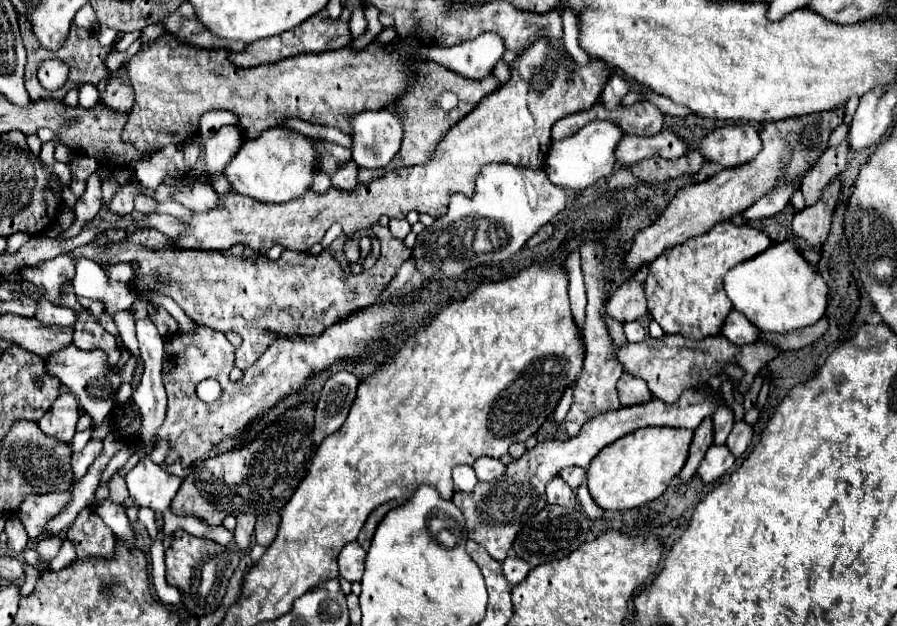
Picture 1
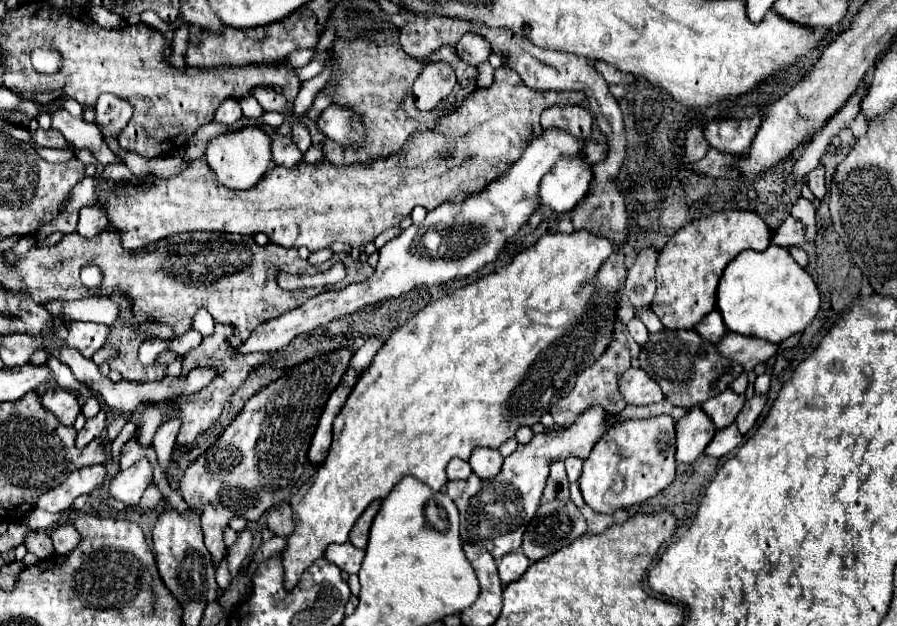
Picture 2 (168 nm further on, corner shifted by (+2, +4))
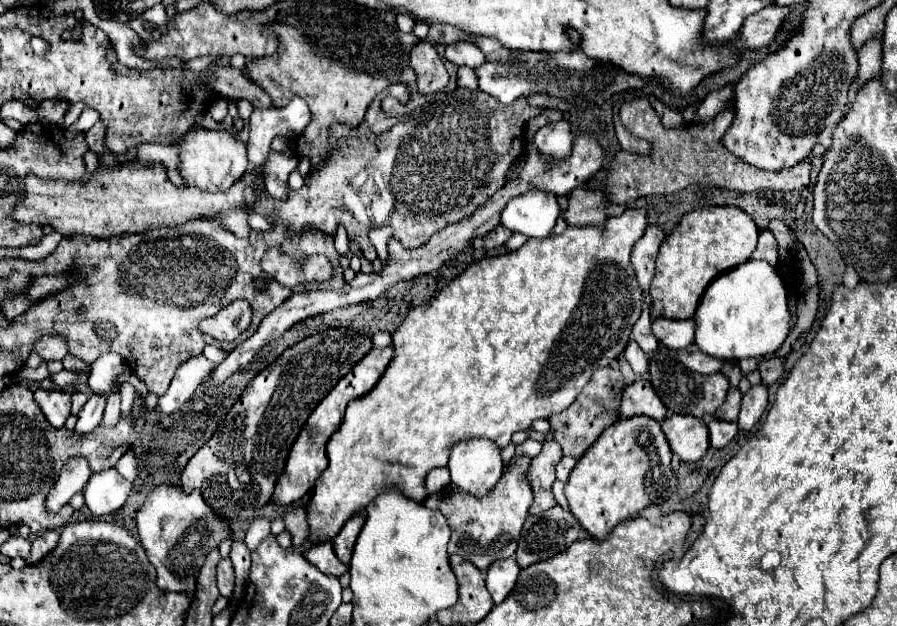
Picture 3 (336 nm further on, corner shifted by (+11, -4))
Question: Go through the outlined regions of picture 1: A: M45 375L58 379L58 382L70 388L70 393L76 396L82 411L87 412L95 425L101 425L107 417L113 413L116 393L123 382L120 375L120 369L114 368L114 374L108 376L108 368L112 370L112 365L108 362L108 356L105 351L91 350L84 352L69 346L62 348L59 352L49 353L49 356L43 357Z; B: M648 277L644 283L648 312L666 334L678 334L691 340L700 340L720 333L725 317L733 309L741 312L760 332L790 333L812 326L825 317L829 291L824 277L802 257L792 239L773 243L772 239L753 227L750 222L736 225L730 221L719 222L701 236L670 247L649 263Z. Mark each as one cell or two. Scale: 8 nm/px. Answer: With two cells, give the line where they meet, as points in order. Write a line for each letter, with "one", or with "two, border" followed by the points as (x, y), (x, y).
A: one
B: two, border (772, 243), (757, 255), (739, 261), (724, 274), (722, 286), (733, 308)

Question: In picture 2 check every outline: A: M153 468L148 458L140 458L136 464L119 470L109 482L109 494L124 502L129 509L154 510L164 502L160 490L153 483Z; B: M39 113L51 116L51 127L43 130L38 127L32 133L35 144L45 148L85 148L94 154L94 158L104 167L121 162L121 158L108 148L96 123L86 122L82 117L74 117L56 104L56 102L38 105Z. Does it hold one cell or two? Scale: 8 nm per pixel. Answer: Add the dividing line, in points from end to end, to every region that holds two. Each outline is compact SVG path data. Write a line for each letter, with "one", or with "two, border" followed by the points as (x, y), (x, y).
A: two, border (153, 483), (143, 492), (136, 508)
B: two, border (51, 127), (57, 129), (74, 147)

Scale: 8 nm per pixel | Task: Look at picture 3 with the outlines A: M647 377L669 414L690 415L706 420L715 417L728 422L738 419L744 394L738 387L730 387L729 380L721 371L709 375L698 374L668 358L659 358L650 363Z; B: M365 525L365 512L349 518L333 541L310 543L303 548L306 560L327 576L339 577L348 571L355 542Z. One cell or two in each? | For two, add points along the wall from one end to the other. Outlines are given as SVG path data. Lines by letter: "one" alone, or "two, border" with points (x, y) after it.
A: two, border (730, 387), (722, 403), (713, 413), (714, 416)
B: two, border (331, 541), (330, 544), (334, 554), (347, 565)

